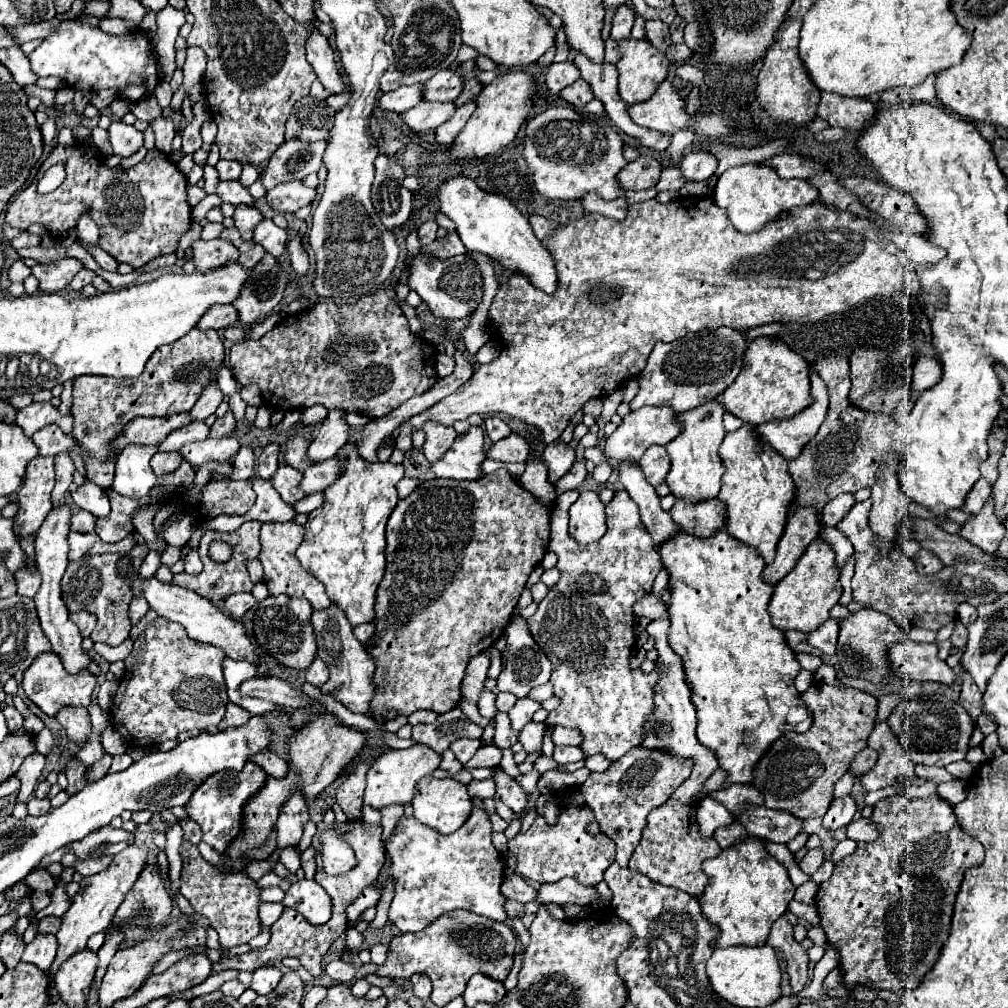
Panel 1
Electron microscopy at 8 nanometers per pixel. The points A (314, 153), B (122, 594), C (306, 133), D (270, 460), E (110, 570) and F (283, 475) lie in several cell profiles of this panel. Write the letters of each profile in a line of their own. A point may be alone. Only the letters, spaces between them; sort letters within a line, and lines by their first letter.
A
B E
C
D
F

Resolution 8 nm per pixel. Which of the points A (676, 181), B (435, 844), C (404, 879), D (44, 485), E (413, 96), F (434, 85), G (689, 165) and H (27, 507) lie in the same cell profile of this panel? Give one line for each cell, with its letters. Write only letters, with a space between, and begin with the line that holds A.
A
B C
D H
E
F
G

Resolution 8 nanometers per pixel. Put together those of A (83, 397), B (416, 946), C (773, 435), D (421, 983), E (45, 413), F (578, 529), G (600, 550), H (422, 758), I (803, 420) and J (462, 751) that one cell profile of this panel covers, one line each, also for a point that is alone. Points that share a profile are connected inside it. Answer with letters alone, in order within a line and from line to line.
A
B
C I
D
E
F
G
H
J

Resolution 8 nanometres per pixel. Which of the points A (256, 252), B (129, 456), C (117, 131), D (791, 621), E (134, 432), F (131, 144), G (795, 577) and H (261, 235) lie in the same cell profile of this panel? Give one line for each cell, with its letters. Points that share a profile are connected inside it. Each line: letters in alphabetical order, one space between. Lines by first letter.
A
B
C F
D G
E
H

